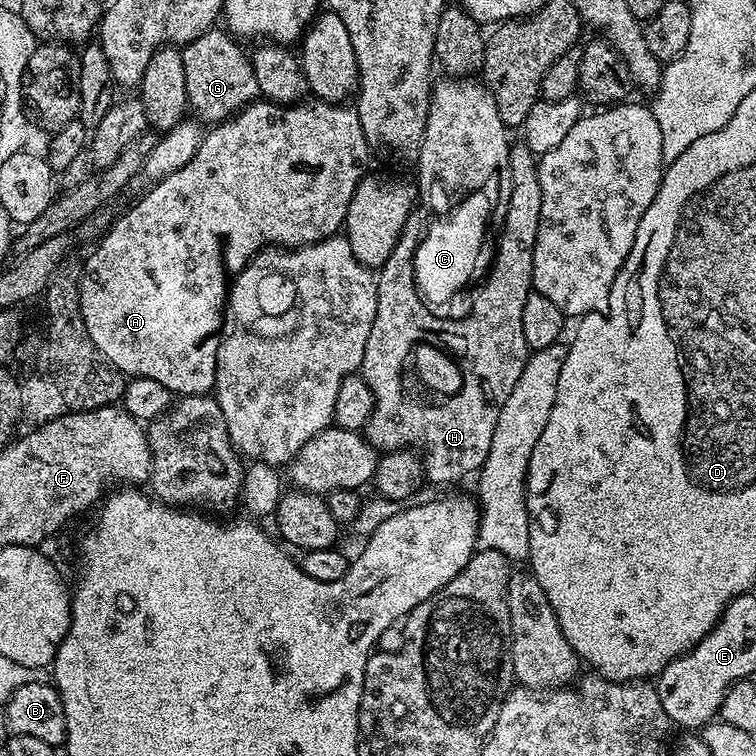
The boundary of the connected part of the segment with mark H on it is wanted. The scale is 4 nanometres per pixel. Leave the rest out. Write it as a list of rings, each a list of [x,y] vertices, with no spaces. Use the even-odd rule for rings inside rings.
[[[523,142],[517,143],[508,153],[507,171],[512,172],[512,189],[508,192],[508,209],[504,212],[504,229],[500,232],[500,241],[496,244],[496,257],[492,260],[492,273],[488,276],[488,281],[480,288],[480,293],[476,296],[476,301],[472,304],[472,313],[464,316],[461,320],[443,320],[440,316],[435,316],[433,309],[425,304],[424,297],[416,289],[416,275],[414,274],[414,258],[416,248],[420,244],[422,235],[421,229],[416,229],[415,215],[406,218],[405,225],[402,226],[401,233],[397,236],[397,244],[386,258],[383,265],[378,269],[378,279],[376,282],[376,297],[378,298],[378,310],[374,318],[374,326],[370,326],[370,338],[366,338],[366,354],[360,363],[360,372],[365,382],[372,391],[372,417],[368,419],[366,425],[366,439],[373,448],[377,450],[391,450],[393,448],[412,448],[424,444],[422,455],[424,457],[424,475],[429,481],[436,484],[452,484],[455,480],[460,480],[463,476],[479,473],[480,467],[486,462],[486,454],[490,454],[490,438],[494,438],[494,425],[498,423],[498,414],[502,410],[502,402],[514,390],[514,382],[522,378],[522,370],[526,366],[530,355],[530,349],[526,338],[522,338],[522,306],[526,306],[526,298],[532,293],[532,271],[534,270],[534,242],[538,238],[538,222],[542,214],[542,190],[538,186],[538,170],[536,165],[538,157],[534,155]]]

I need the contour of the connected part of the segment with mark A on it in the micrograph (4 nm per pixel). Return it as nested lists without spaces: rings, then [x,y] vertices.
[[[257,98],[229,120],[209,127],[194,158],[190,158],[190,162],[186,162],[182,170],[174,170],[174,174],[170,174],[165,180],[155,181],[149,187],[152,189],[101,238],[100,245],[89,254],[88,261],[83,261],[80,305],[86,334],[90,334],[90,342],[94,342],[105,360],[124,373],[125,377],[154,378],[154,382],[162,382],[162,386],[169,388],[177,397],[211,393],[216,387],[216,351],[220,349],[221,341],[218,333],[222,328],[222,313],[226,308],[230,287],[230,272],[228,276],[224,269],[224,256],[236,256],[237,265],[243,266],[265,246],[301,248],[303,244],[313,244],[325,240],[327,236],[335,236],[345,227],[347,208],[354,197],[355,188],[366,172],[364,163],[370,160],[370,149],[362,134],[362,122],[355,107],[345,106],[343,103],[328,104],[325,100],[317,99],[313,99],[312,104],[308,103],[273,104],[270,100]]]

